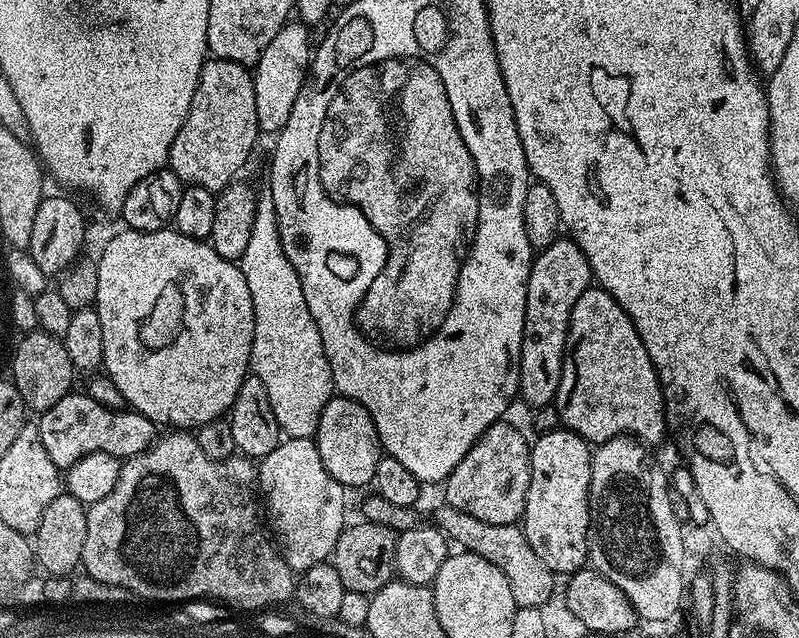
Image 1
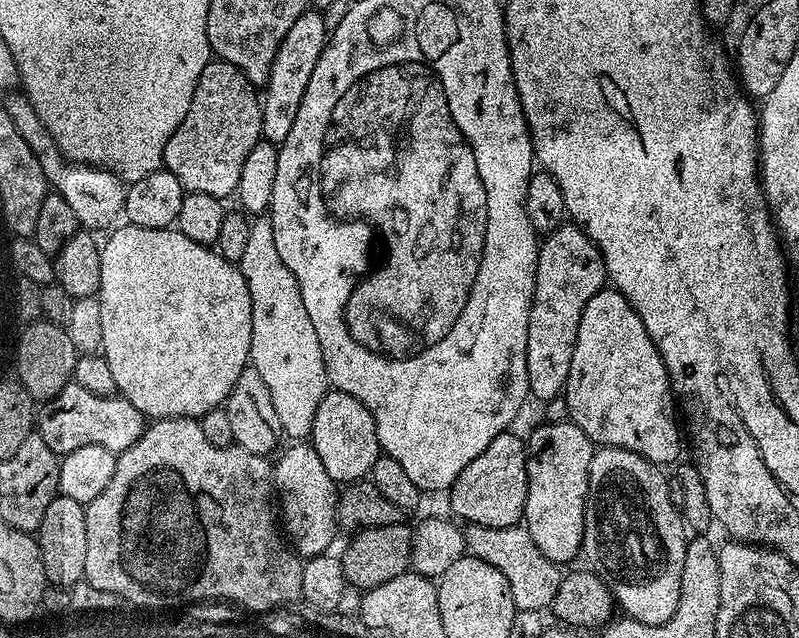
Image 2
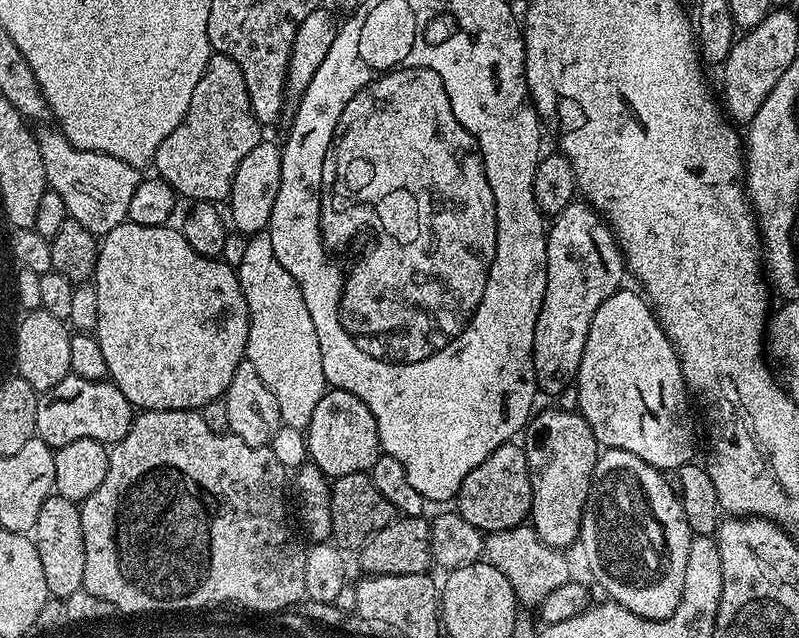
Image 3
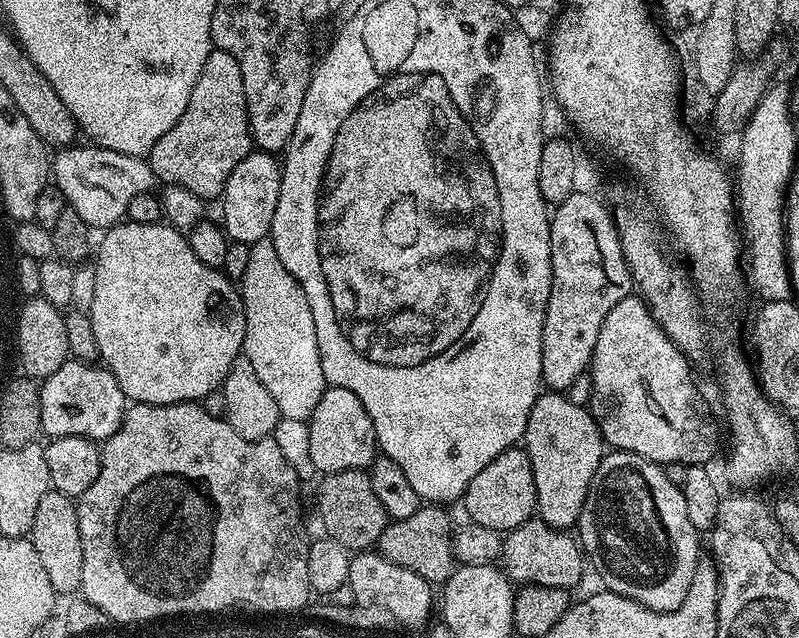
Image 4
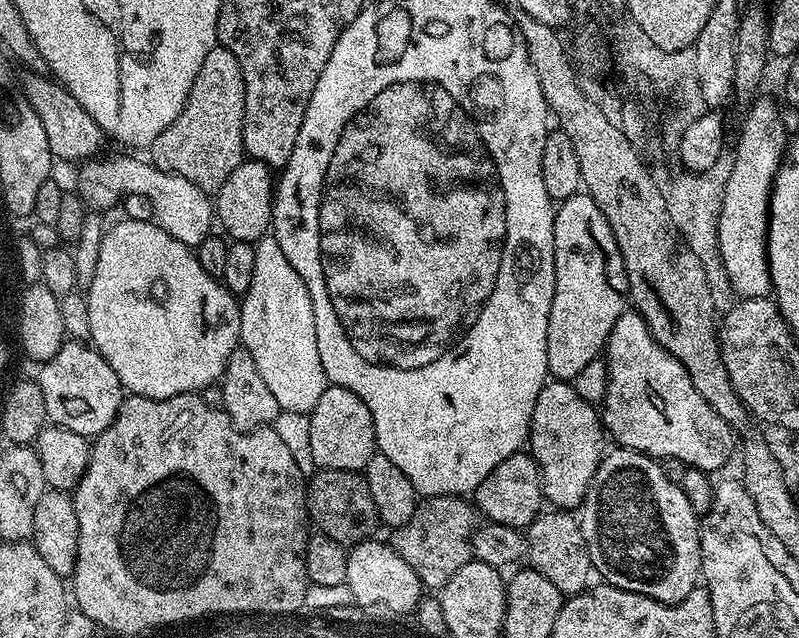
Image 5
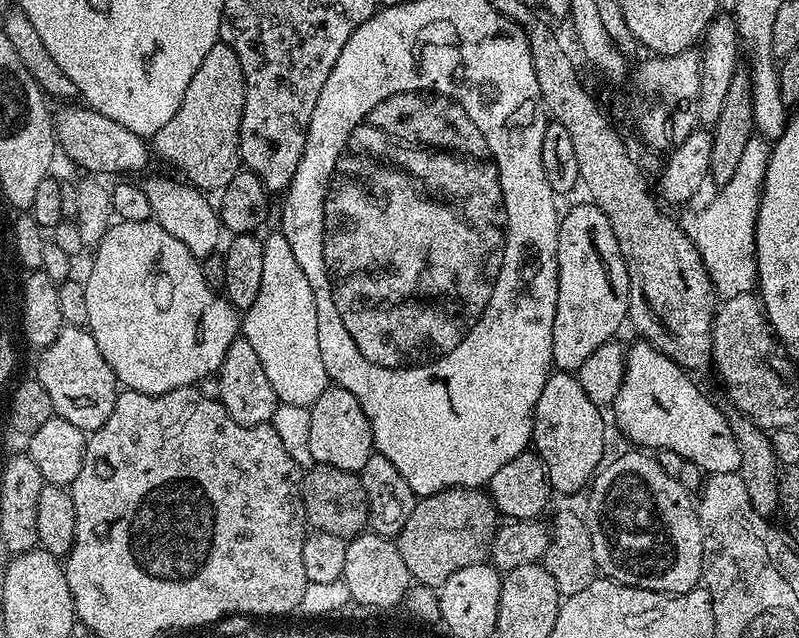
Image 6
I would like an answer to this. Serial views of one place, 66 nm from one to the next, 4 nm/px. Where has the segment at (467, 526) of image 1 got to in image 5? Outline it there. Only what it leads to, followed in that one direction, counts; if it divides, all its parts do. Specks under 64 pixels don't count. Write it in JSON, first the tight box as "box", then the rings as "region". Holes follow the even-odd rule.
{"box":[526,510,594,597],"region":[[[544,510],[534,523],[526,529],[526,560],[531,567],[537,568],[565,597],[576,595],[589,587],[588,575],[594,569],[586,538],[580,529],[579,519],[568,510]]]}

